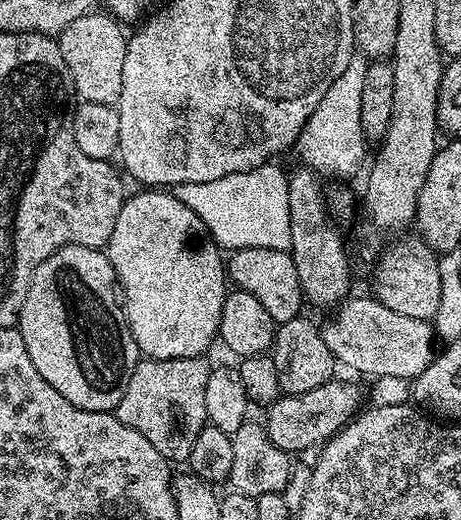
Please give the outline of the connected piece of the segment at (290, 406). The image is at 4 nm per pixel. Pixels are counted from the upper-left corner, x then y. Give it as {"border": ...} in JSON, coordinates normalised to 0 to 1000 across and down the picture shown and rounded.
{"border":[[[718,729],[677,752],[659,752],[659,760],[623,756],[605,762],[575,788],[573,823],[581,844],[590,844],[590,852],[599,852],[599,860],[607,860],[618,871],[644,875],[662,863],[688,865],[729,838],[757,810],[768,808],[790,779],[790,748],[785,756],[781,742],[766,740],[759,733],[733,731]]]}

